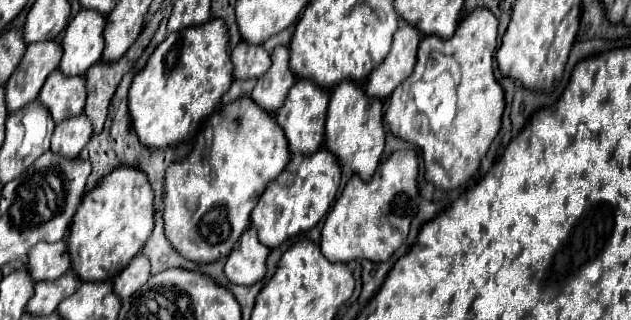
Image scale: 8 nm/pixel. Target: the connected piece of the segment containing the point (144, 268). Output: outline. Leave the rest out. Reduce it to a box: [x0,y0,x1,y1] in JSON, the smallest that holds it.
[115,255,151,299]

